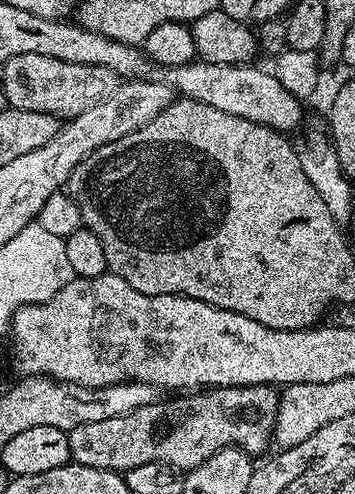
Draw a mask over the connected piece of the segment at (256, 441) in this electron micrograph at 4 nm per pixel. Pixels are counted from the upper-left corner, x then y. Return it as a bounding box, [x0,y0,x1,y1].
[68,383,280,473]

